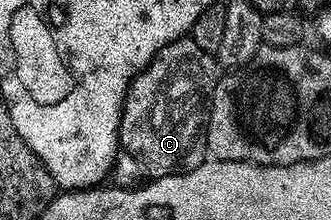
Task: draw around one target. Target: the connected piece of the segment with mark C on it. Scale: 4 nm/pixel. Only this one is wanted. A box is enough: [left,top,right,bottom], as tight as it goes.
[117,36,219,178]

